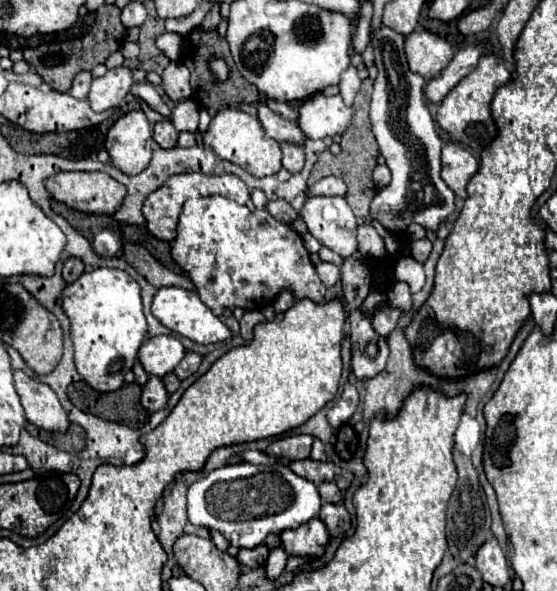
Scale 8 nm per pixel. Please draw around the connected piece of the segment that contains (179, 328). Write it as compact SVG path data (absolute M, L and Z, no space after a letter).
M159 288L157 294L153 296L153 306L151 306L153 316L167 326L169 330L199 342L199 344L215 344L231 338L231 330L219 320L201 300L193 290L183 290L183 288Z

